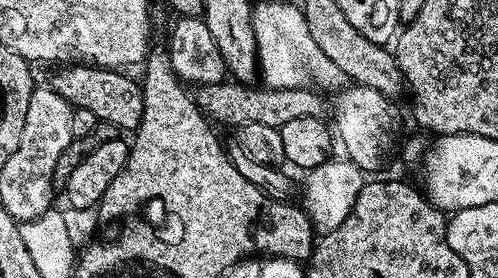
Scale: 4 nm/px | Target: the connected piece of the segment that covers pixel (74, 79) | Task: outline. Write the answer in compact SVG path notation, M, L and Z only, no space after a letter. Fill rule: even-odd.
M70 64L59 70L62 71L48 79L48 85L51 90L57 90L71 107L88 108L99 122L112 124L119 132L137 131L144 112L144 96L141 85L135 79L133 82L121 69L93 64Z

